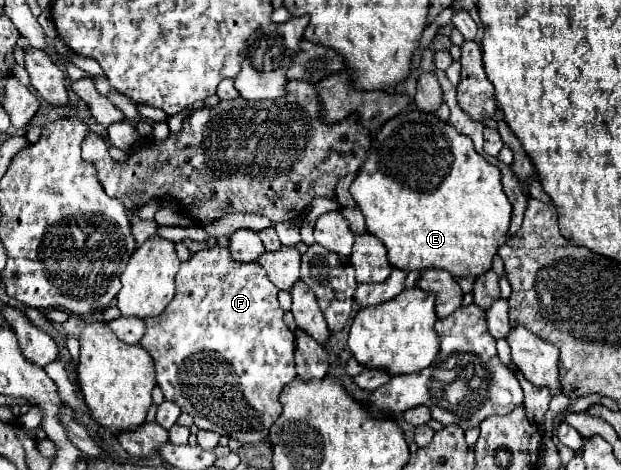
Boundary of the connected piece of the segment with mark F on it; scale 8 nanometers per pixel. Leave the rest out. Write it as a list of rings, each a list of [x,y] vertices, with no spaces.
[[[210,247],[210,249],[202,249],[198,253],[192,255],[190,261],[182,263],[178,275],[176,275],[176,295],[172,299],[172,303],[156,317],[146,317],[144,323],[146,323],[146,333],[144,337],[140,339],[140,345],[150,353],[150,357],[154,359],[154,365],[156,365],[156,383],[160,385],[164,397],[168,401],[178,401],[180,395],[184,395],[184,387],[188,387],[188,393],[192,395],[190,397],[190,403],[182,399],[182,405],[186,407],[184,411],[190,411],[188,415],[192,415],[194,419],[194,425],[198,429],[206,429],[206,431],[214,431],[218,435],[226,435],[226,437],[232,437],[232,439],[238,439],[238,441],[244,441],[244,443],[258,443],[262,439],[268,437],[270,433],[270,427],[274,425],[274,421],[280,417],[282,413],[282,405],[278,401],[278,395],[280,391],[296,377],[296,365],[294,365],[294,351],[296,351],[296,337],[294,337],[294,331],[290,331],[284,321],[282,321],[282,315],[284,311],[280,309],[278,305],[278,289],[270,283],[270,279],[266,277],[266,273],[262,271],[262,267],[258,263],[240,263],[240,261],[232,261],[230,257],[230,251],[226,247]]]

